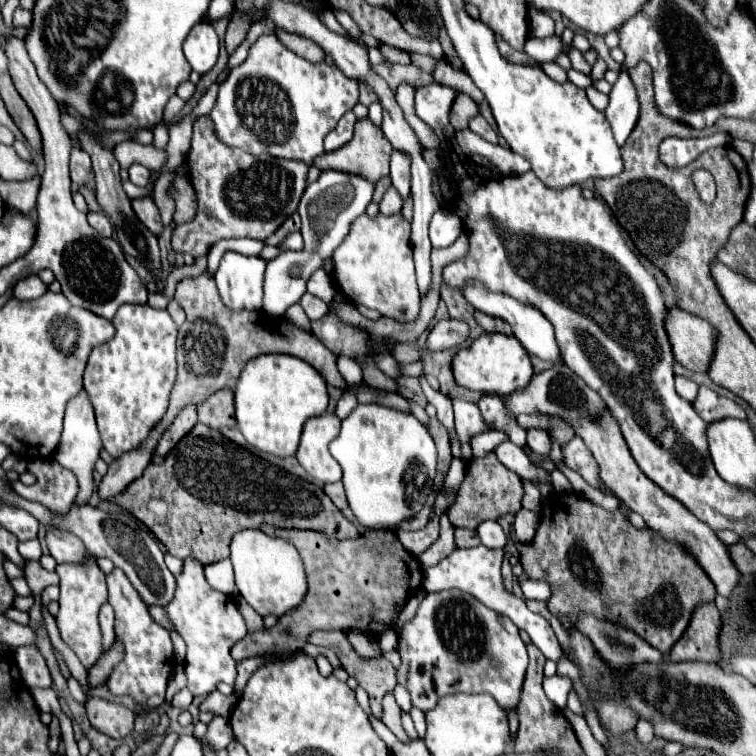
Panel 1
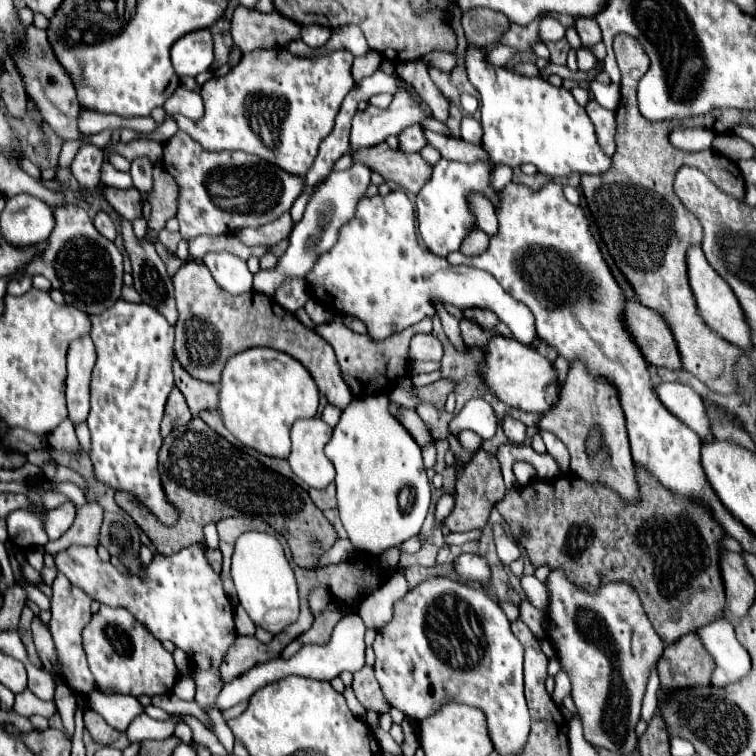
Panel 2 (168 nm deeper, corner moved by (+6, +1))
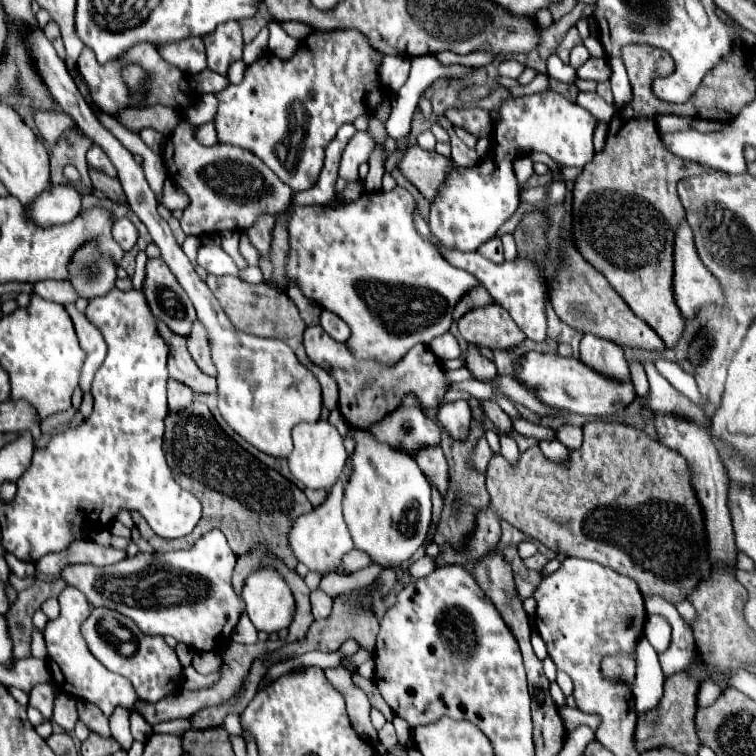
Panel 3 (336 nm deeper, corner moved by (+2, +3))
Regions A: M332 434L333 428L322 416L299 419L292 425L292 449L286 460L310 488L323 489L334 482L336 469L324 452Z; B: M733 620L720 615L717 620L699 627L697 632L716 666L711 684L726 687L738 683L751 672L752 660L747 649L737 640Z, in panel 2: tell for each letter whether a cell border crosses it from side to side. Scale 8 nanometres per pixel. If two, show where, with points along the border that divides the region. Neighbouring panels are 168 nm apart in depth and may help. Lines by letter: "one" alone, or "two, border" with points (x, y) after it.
A: one
B: one

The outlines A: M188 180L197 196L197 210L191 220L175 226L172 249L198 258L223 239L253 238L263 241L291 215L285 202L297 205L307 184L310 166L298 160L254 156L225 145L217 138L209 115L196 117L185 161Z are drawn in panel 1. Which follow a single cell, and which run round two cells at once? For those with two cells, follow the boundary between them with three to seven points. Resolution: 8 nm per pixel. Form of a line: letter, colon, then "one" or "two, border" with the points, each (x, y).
A: one

